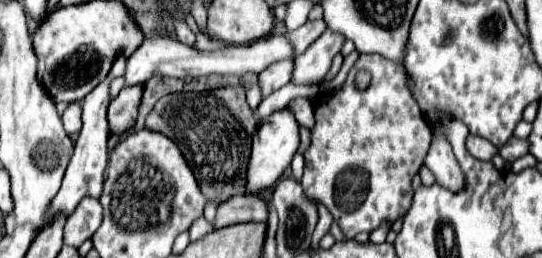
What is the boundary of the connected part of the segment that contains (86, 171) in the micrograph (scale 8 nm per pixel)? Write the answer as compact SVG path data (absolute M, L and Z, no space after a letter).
M119 52L113 60L111 66L111 74L107 74L107 78L95 88L91 90L85 98L83 98L83 128L81 134L75 142L75 154L67 166L65 178L63 178L63 186L59 190L59 194L55 196L55 200L51 202L51 210L49 210L49 220L57 214L57 212L65 212L71 214L75 210L75 206L79 204L79 200L83 196L93 196L99 198L101 190L103 190L103 174L107 168L107 136L109 136L109 126L107 126L107 104L111 102L109 96L109 82L117 76L123 76L123 68L127 64L127 56L123 52Z

